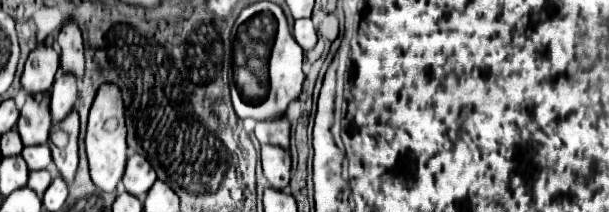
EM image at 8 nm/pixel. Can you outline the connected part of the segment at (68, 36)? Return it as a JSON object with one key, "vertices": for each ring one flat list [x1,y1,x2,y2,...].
{"vertices":[[68,22,60,34,58,44,62,48,60,52,60,68,64,74,72,74,78,80,84,76,84,50,82,50,82,34,74,22]]}

